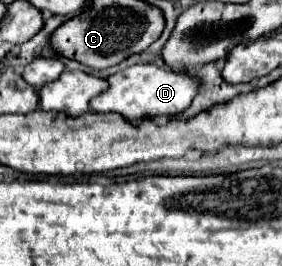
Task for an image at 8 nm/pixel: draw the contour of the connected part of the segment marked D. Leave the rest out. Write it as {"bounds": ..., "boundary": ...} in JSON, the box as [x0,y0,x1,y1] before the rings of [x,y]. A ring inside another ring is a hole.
{"bounds":[90,63,202,123],"boundary":[[[154,63],[126,67],[124,71],[110,75],[108,83],[108,91],[104,95],[94,97],[94,103],[90,103],[90,107],[100,113],[122,113],[130,123],[140,123],[144,117],[158,119],[162,115],[170,117],[184,113],[190,107],[192,99],[198,95],[202,85],[198,77],[192,77],[184,71],[172,71],[170,67],[158,67]]]}

